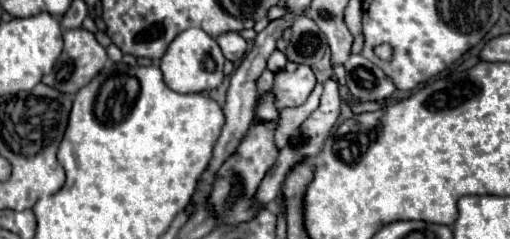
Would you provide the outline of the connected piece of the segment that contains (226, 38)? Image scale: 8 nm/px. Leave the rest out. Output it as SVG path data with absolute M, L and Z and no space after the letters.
M224 33L216 41L218 41L224 57L232 63L242 61L242 57L246 55L246 41L238 33Z

